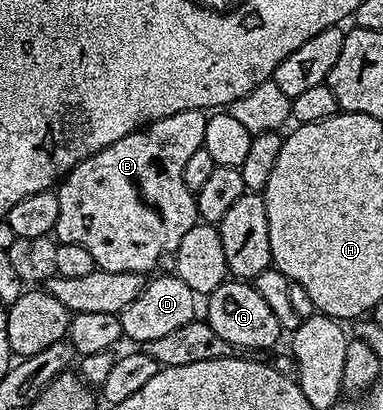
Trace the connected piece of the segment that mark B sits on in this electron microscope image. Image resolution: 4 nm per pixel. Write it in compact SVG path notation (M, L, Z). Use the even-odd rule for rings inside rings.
M202 109L178 111L166 119L151 121L142 129L110 143L93 157L78 163L59 182L55 190L58 199L58 223L54 237L61 245L78 243L90 251L98 269L106 271L130 271L141 275L156 265L159 257L175 254L182 235L198 224L196 198L186 187L182 171L190 155L202 148L209 114Z

